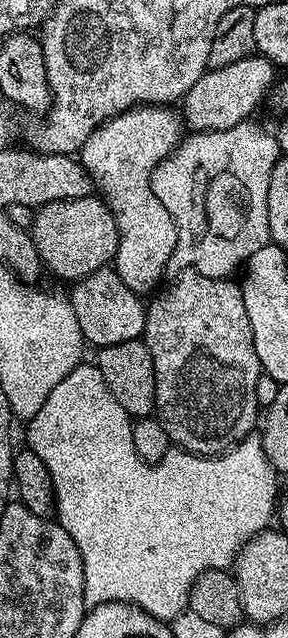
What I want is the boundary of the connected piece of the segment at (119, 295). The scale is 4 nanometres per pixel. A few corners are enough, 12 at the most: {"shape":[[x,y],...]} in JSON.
{"shape":[[113,268],[68,297],[94,348],[139,340],[147,303]]}

